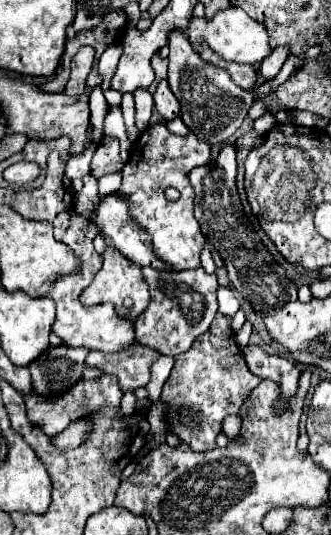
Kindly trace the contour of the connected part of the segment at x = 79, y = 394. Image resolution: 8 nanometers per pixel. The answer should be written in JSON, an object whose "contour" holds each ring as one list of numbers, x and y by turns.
{"contour":[[102,375,98,381,88,381,82,379,80,383,76,383,66,395,56,397,56,399,42,399,38,395,22,395,24,403,26,403,26,415,32,423,36,423,42,431,46,431,48,435,56,435,60,431,66,429,66,425,74,419,86,417,88,413,100,411,102,407,118,407,123,397,123,391,116,383,116,377,112,375]]}

